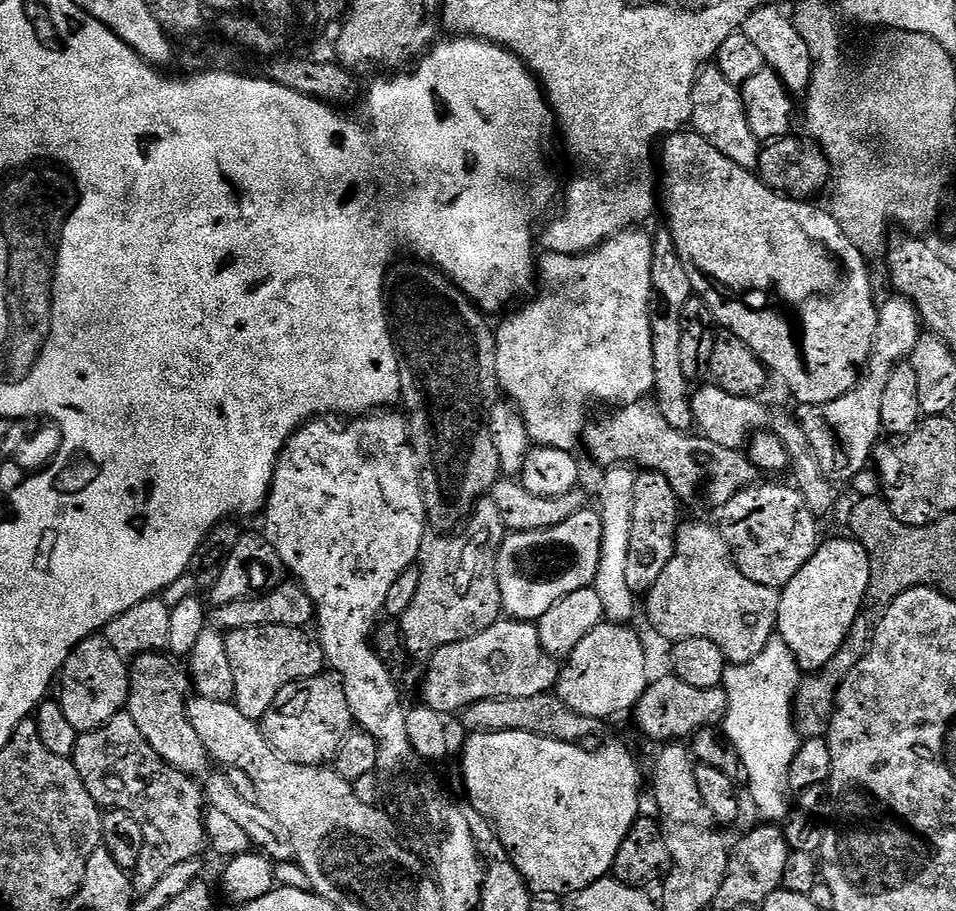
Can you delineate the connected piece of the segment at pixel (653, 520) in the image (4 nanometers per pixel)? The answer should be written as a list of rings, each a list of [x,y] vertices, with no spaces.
[[[641,471],[634,482],[634,526],[630,526],[630,555],[626,561],[626,583],[637,594],[646,594],[670,566],[676,549],[676,532],[682,523],[682,501],[661,472]]]

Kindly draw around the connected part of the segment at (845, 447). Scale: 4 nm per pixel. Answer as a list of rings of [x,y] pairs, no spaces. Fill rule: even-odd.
[[[899,294],[893,297],[893,300],[879,305],[880,317],[872,354],[856,387],[830,402],[803,409],[802,423],[810,438],[812,457],[818,462],[822,474],[826,474],[826,478],[837,486],[854,479],[867,464],[869,467],[882,436],[882,393],[886,390],[886,382],[890,382],[896,365],[911,357],[922,335],[922,321],[915,304]]]

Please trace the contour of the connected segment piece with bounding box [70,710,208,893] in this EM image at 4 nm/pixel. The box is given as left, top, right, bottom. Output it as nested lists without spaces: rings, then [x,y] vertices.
[[[128,711],[110,718],[101,728],[79,733],[70,759],[86,790],[90,790],[90,798],[94,798],[101,809],[126,810],[126,814],[138,818],[144,845],[134,873],[134,884],[141,893],[152,889],[158,878],[178,866],[178,862],[205,855],[204,848],[206,852],[208,844],[204,829],[206,796],[201,785],[199,788],[193,777],[160,757],[158,750],[146,742]]]

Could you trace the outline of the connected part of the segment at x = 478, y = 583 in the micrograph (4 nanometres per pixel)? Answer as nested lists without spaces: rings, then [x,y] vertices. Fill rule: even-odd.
[[[490,498],[478,501],[460,531],[436,534],[440,536],[428,534],[422,542],[418,557],[418,590],[414,602],[410,602],[398,620],[409,657],[431,658],[442,646],[466,642],[474,638],[474,634],[482,634],[482,630],[494,626],[504,612],[496,577],[496,557],[506,529],[498,506]]]

